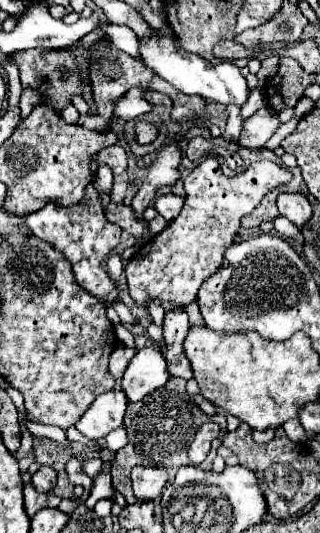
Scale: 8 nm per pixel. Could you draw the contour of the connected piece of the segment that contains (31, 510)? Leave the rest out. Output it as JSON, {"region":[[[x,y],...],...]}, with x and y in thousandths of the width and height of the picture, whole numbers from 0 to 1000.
{"region":[[[94,906],[75,910],[75,959],[88,970],[106,970],[138,951],[181,951],[181,944],[188,944],[188,936],[169,925],[156,925],[156,929],[119,925],[100,917]]]}

